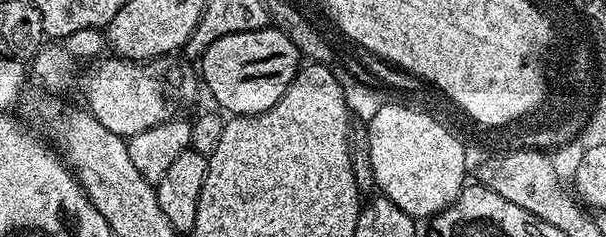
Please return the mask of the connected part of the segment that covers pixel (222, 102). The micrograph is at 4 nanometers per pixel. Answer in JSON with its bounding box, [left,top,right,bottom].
[199,25,303,116]

